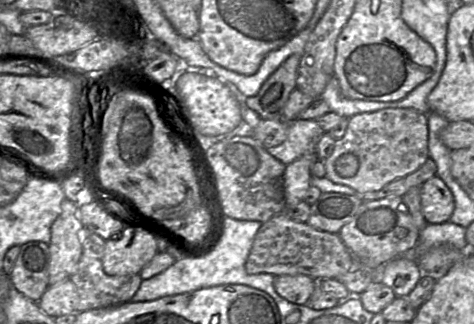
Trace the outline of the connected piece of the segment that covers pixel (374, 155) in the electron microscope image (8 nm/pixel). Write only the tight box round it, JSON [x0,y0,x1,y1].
[323,108,428,194]

